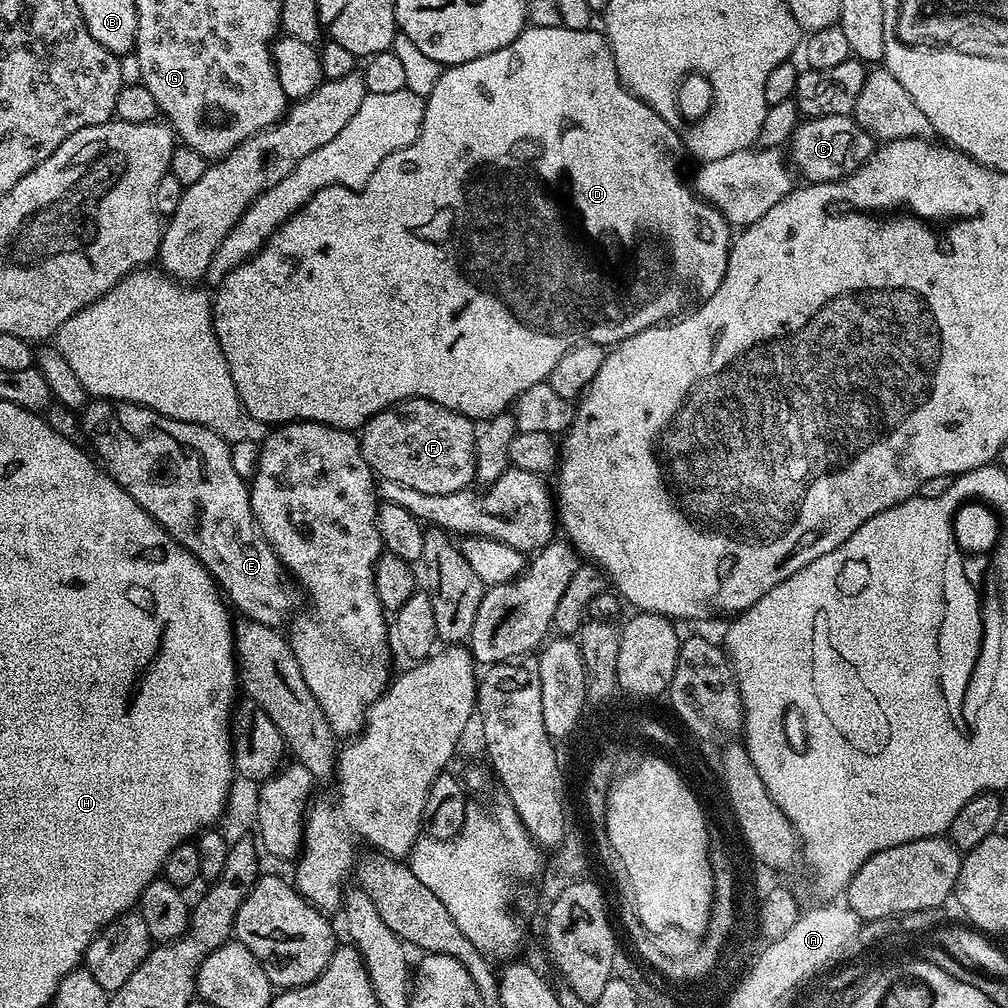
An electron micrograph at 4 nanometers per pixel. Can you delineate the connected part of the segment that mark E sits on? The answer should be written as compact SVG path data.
M92 398L79 417L81 433L85 437L88 435L91 451L102 461L108 475L113 476L118 486L122 486L122 490L126 490L126 494L130 494L130 498L150 513L182 547L203 562L206 571L222 589L227 603L235 611L237 608L241 617L259 624L280 626L284 619L287 621L293 615L296 596L288 589L286 569L256 526L250 488L232 461L233 449L228 441L214 434L212 428L163 416L140 404Z

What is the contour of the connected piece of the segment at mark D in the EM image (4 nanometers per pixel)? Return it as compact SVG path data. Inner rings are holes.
M563 26L558 28L525 27L524 31L518 34L518 38L514 38L510 46L502 46L502 50L494 50L494 54L482 54L482 58L474 58L470 62L445 67L424 104L425 116L421 124L420 135L412 144L382 159L380 165L374 170L370 182L366 182L364 188L359 190L343 188L341 184L320 188L318 194L314 194L314 198L307 200L294 215L288 217L288 220L264 243L264 247L255 256L251 256L245 264L239 264L233 272L226 273L224 281L215 289L212 301L212 325L218 342L222 346L226 366L230 366L230 378L234 378L238 398L245 410L258 422L269 426L279 426L291 424L294 420L309 420L331 428L360 430L370 417L378 414L383 408L391 408L393 404L413 398L438 402L450 410L462 413L473 422L483 422L499 412L509 411L516 397L530 390L530 386L545 383L548 375L554 370L554 366L558 366L562 354L566 354L574 345L585 343L615 346L621 340L630 338L642 330L659 325L661 322L671 321L681 311L679 308L687 302L688 296L694 295L695 292L700 295L700 298L707 298L710 294L714 294L714 290L718 290L726 274L728 251L734 243L733 229L716 205L708 203L703 196L694 191L689 181L688 185L680 177L680 159L686 156L686 145L681 133L679 131L676 133L669 121L663 120L645 100L640 100L621 82L612 47L609 46L608 38L603 31L570 30Z

